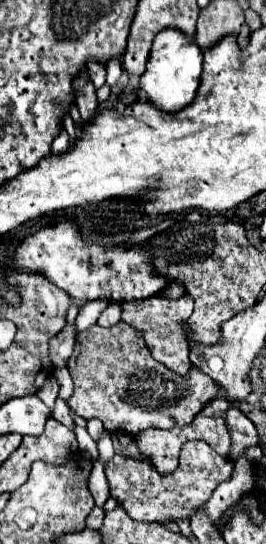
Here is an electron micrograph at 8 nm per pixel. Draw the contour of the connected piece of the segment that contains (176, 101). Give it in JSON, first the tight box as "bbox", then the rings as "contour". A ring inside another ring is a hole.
{"bbox":[139,31,203,113],"contour":[[[161,31],[161,35],[157,35],[157,39],[153,41],[153,51],[149,55],[145,73],[141,75],[139,91],[157,109],[165,113],[177,113],[185,109],[191,103],[191,99],[195,99],[201,81],[201,71],[203,51],[197,47],[197,43],[189,41],[185,35],[181,35],[181,31]]]}

